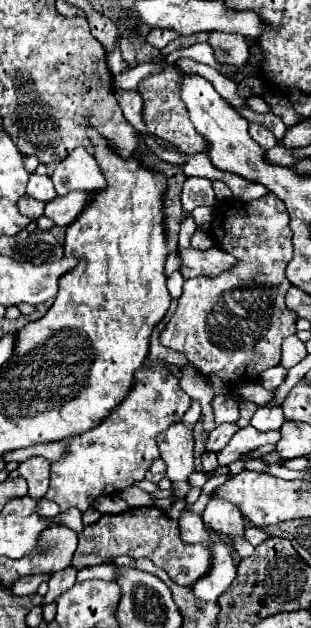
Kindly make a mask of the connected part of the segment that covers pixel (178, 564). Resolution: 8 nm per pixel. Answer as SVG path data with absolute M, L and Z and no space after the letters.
M138 507L120 515L104 515L98 523L86 527L78 535L78 549L74 553L72 567L80 571L120 555L128 555L132 559L148 557L156 567L164 569L174 583L190 587L194 581L198 581L198 577L202 577L202 573L206 573L206 569L210 569L208 553L210 549L206 549L206 545L186 545L180 539L178 519L166 517L166 513L158 507Z

